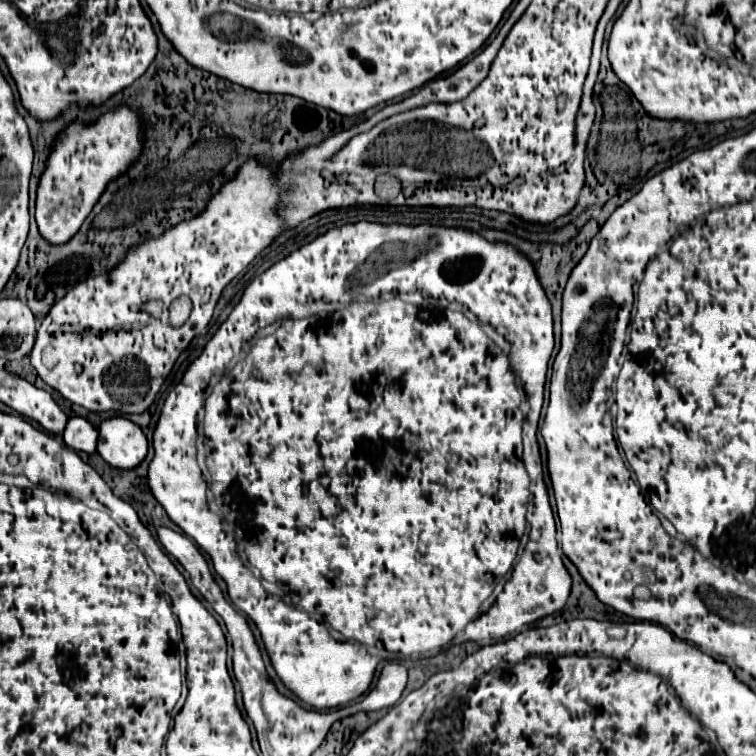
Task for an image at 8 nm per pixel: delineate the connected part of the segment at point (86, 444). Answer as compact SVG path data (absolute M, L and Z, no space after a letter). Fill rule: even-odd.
M72 417L64 429L64 443L74 451L94 453L98 443L98 431L82 417Z

